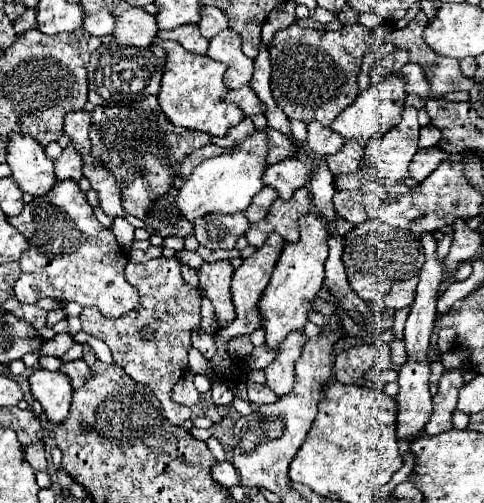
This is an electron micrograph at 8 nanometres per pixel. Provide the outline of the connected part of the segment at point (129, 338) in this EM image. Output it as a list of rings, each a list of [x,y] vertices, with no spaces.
[[[155,258],[155,260],[149,260],[145,264],[129,262],[127,268],[125,268],[125,280],[133,288],[137,288],[137,292],[139,292],[139,308],[137,310],[133,308],[131,312],[123,314],[117,320],[105,318],[99,308],[93,308],[93,306],[83,308],[83,312],[79,316],[81,324],[83,324],[83,330],[87,334],[103,340],[111,348],[115,362],[133,380],[137,380],[137,382],[141,382],[141,384],[145,384],[145,386],[149,386],[153,390],[153,394],[159,398],[159,402],[161,402],[161,406],[165,410],[167,420],[171,424],[175,424],[175,426],[181,426],[185,420],[191,418],[191,410],[185,408],[185,406],[181,406],[181,404],[177,404],[177,402],[173,402],[171,390],[187,374],[187,368],[189,368],[189,364],[187,364],[187,352],[191,348],[191,330],[195,326],[199,326],[199,318],[201,318],[199,316],[201,294],[199,294],[199,290],[195,290],[189,284],[185,284],[185,280],[181,276],[181,264],[179,264],[177,258],[171,258],[171,260],[167,260],[167,258]]]

